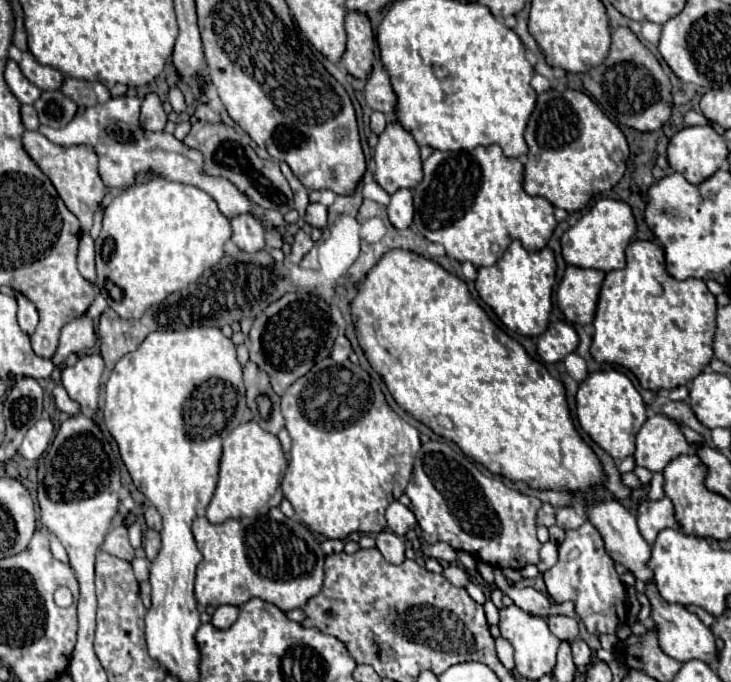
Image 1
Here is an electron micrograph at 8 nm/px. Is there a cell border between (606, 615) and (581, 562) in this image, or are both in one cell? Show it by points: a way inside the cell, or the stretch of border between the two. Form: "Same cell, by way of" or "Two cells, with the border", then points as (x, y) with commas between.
Same cell, by way of (597, 602)

